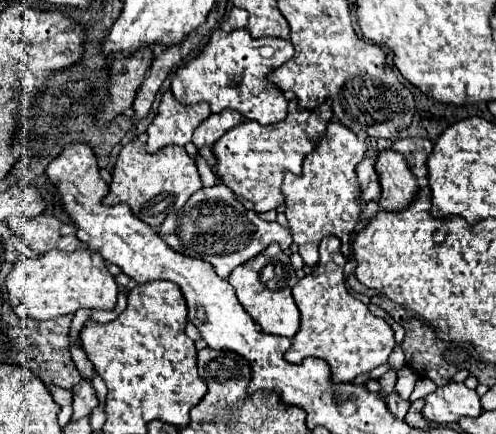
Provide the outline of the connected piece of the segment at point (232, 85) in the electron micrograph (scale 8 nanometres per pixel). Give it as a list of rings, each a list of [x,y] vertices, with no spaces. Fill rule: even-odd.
[[[215,29],[203,51],[175,71],[171,91],[183,105],[207,101],[213,113],[233,109],[239,111],[245,119],[259,121],[261,125],[273,125],[285,119],[287,99],[277,87],[269,85],[265,77],[277,67],[281,67],[291,55],[293,45],[287,39],[279,37],[253,39],[247,29],[237,29],[233,33]]]

